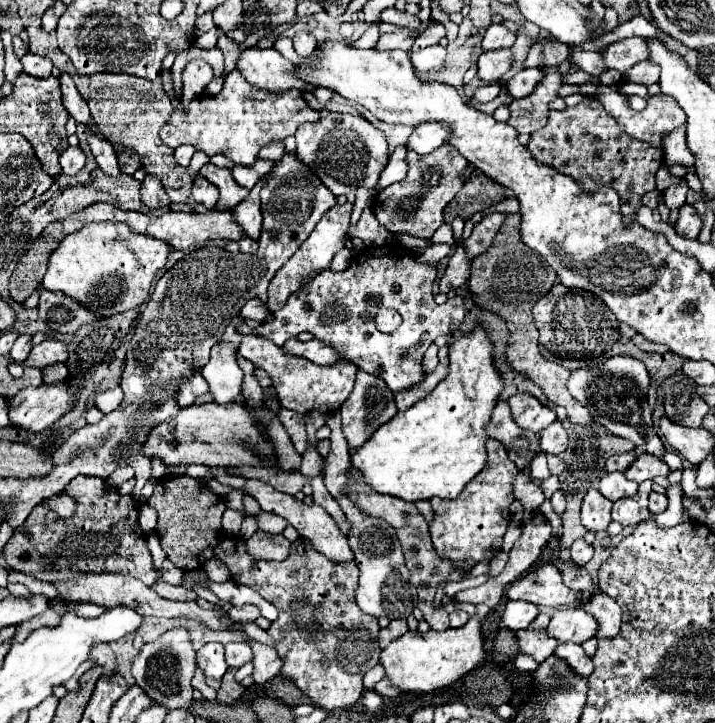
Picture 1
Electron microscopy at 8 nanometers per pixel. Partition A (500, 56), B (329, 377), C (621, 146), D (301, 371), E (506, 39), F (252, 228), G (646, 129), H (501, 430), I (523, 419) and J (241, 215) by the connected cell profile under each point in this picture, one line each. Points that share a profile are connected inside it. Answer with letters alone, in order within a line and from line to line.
A
B D
C
E
F J
G
H
I

